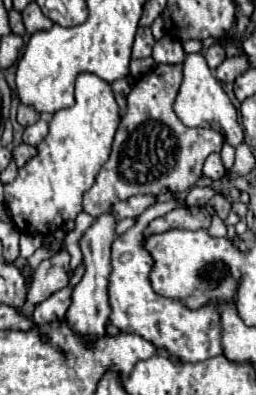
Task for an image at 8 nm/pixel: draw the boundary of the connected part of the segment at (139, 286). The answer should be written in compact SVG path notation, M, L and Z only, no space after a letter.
M184 197L170 199L166 203L158 203L156 207L146 209L140 217L136 217L134 227L130 227L124 235L116 237L112 243L112 273L108 283L108 297L110 297L110 321L116 325L122 333L132 333L148 339L156 347L166 349L168 353L176 355L182 361L198 363L206 361L210 357L216 357L222 353L220 345L220 315L216 305L200 307L198 311L190 311L180 301L172 301L166 297L160 297L150 287L150 269L152 269L152 257L146 249L142 249L144 231L148 223L154 217L166 215L168 211L180 207L184 203Z

